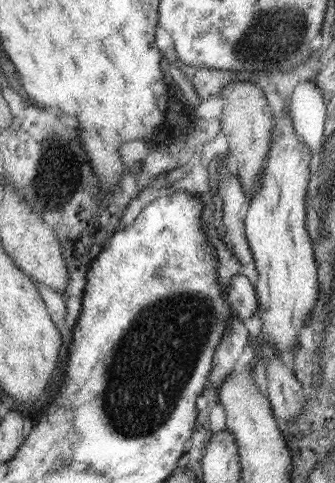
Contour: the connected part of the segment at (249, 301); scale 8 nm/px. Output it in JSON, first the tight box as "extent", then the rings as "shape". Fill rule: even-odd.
{"extent":[223,273,259,320],"shape":[[[242,273],[234,275],[234,278],[229,280],[223,290],[235,316],[245,320],[254,315],[259,300],[256,287],[252,285],[248,277],[245,277]]]}

